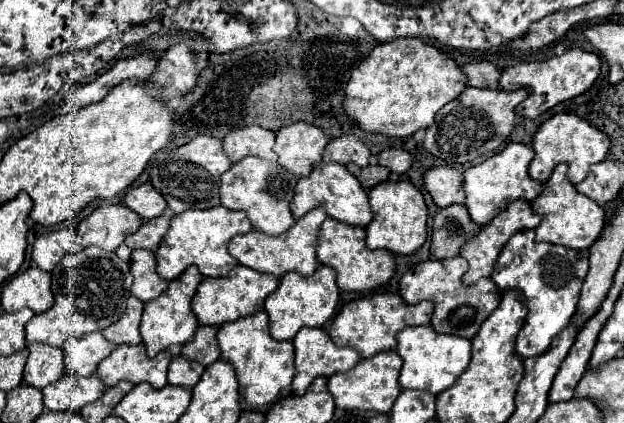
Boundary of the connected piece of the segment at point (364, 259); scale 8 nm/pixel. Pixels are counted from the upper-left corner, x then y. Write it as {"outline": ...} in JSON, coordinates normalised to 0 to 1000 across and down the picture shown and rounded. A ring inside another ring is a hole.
{"outline":[[[524,513],[514,532],[511,579],[508,579],[508,612],[521,626],[530,626],[540,641],[540,674],[543,683],[556,688],[595,688],[607,674],[617,674],[633,645],[633,608],[617,589],[595,593],[585,579],[585,541],[566,537],[546,522]]]}

